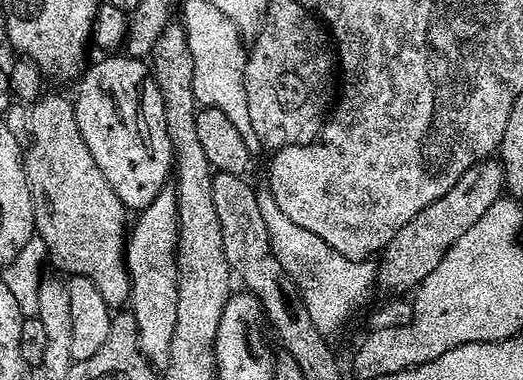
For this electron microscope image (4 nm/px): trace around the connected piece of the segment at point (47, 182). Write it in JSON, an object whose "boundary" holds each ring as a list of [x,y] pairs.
{"boundary":[[[44,96],[30,107],[34,108],[29,112],[29,144],[27,140],[23,152],[36,235],[43,238],[50,265],[62,268],[57,270],[69,276],[91,278],[109,305],[124,305],[129,298],[129,273],[125,271],[127,209],[111,190],[111,182],[103,178],[103,170],[95,166],[91,150],[79,134],[73,100]]]}

